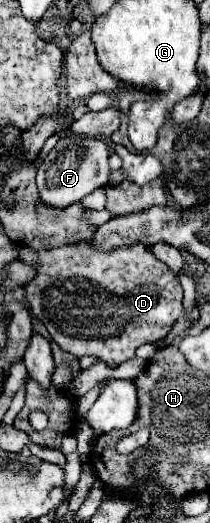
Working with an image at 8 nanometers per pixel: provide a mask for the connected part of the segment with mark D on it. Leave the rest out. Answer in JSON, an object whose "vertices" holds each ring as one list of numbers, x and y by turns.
{"vertices":[[87,243,65,245,49,251,21,247,19,259,37,267,37,277,25,285,31,313,47,327,49,337,63,351,75,357,95,355,109,367,119,367,121,363,135,357,135,349,139,345,165,339,173,323,183,317,183,287,179,279,165,263,155,259,151,249,145,245,121,247,107,253,93,251]]}

